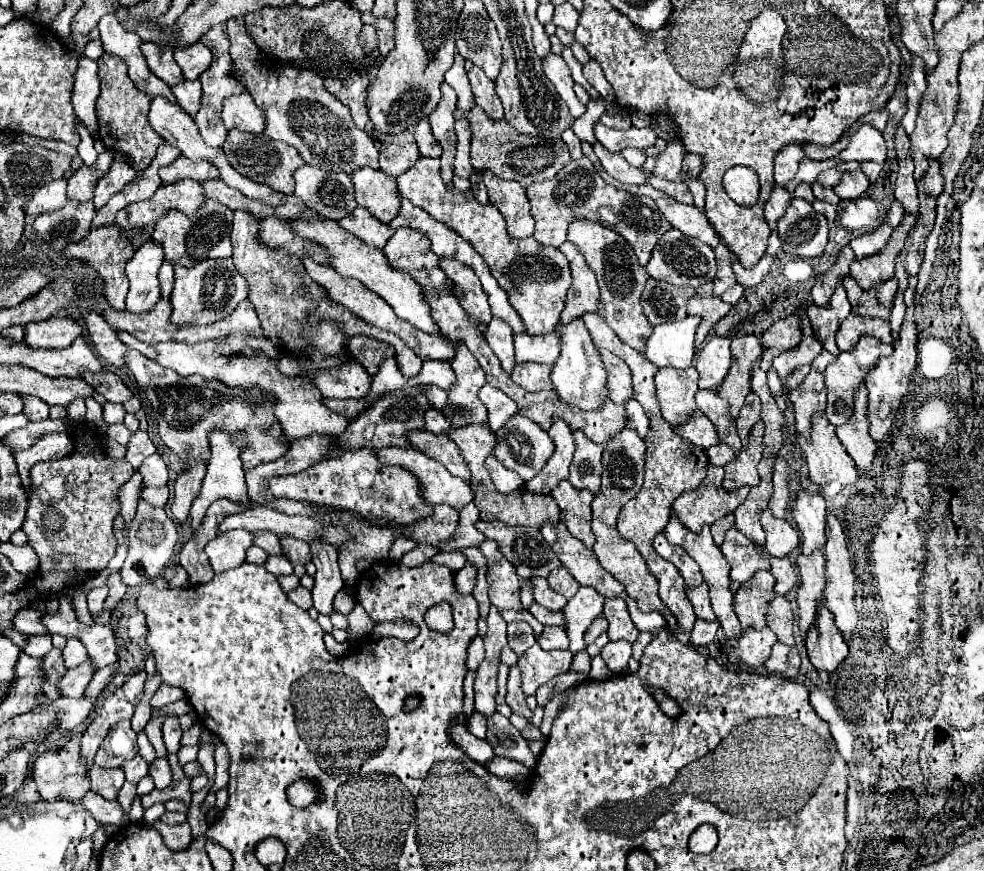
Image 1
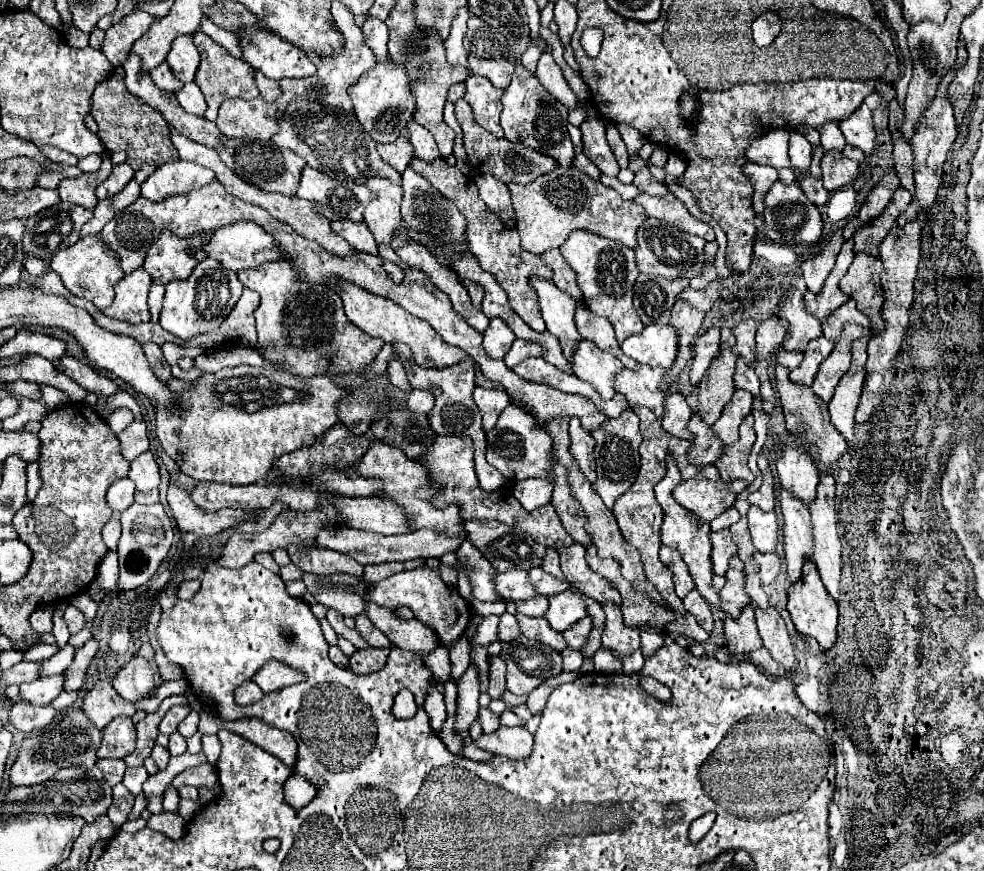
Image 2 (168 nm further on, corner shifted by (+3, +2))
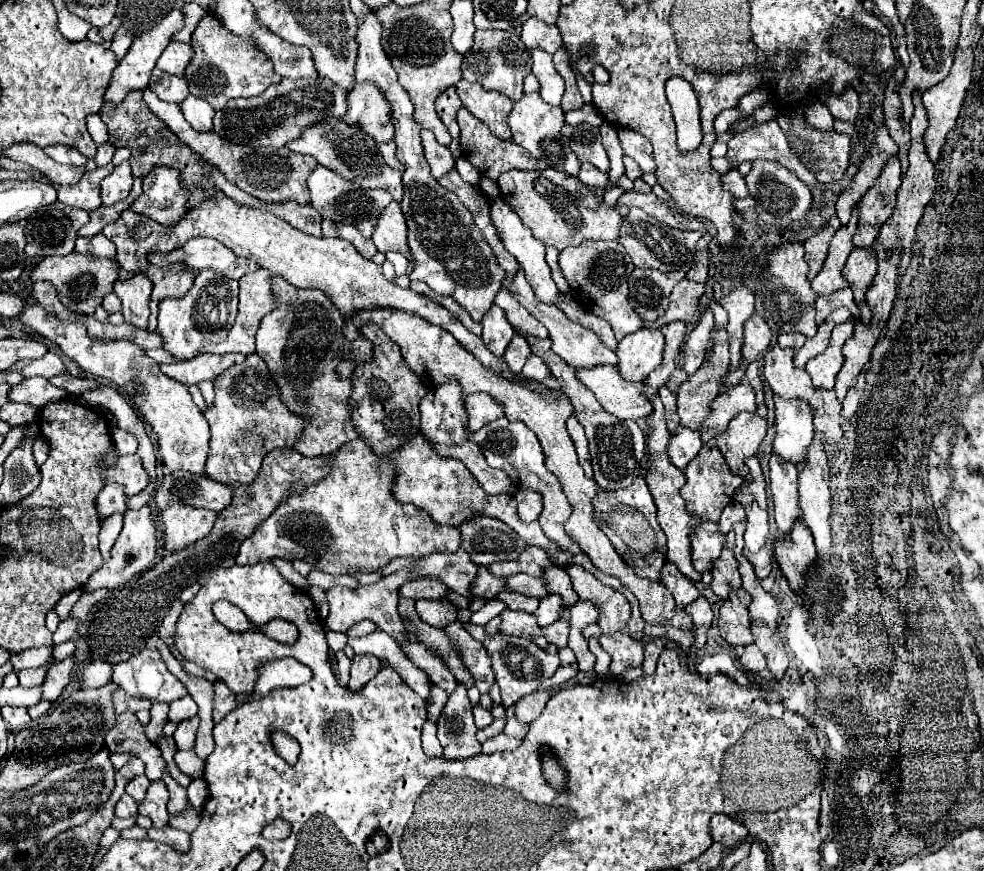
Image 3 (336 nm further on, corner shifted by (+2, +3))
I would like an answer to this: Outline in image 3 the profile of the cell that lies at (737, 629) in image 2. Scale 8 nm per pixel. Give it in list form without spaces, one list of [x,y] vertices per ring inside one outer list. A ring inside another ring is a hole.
[[[740,587],[738,591],[730,591],[728,601],[722,603],[720,607],[720,617],[718,617],[718,629],[724,641],[730,645],[750,645],[754,643],[752,633],[750,633],[750,607],[752,597]]]

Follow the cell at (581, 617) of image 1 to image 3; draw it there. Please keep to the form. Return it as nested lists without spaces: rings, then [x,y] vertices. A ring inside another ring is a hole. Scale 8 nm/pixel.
[[[548,595],[540,601],[540,607],[534,611],[534,615],[536,615],[540,627],[548,627],[550,623],[554,623],[562,617],[562,611],[564,611],[564,605],[562,605],[560,595]]]

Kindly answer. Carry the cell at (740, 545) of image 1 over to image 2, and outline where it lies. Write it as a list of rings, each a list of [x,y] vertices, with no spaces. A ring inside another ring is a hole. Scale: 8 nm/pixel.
[[[725,528],[721,532],[709,532],[713,550],[711,550],[711,566],[713,574],[725,574],[729,568],[729,558],[737,554],[737,546],[731,540],[731,532]]]

